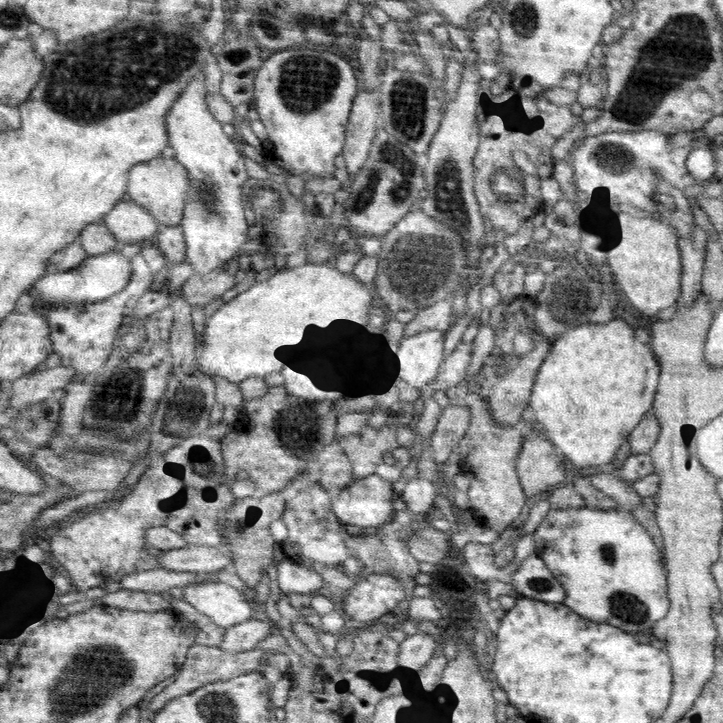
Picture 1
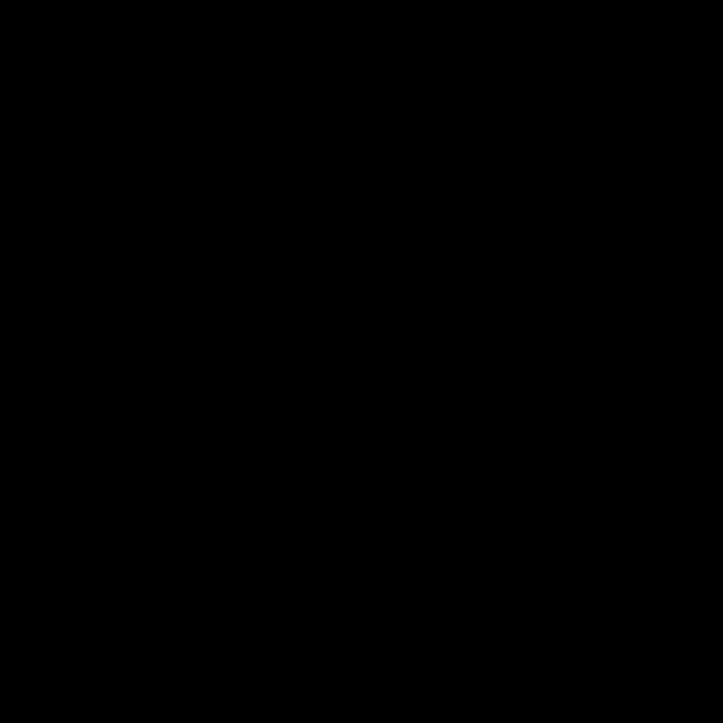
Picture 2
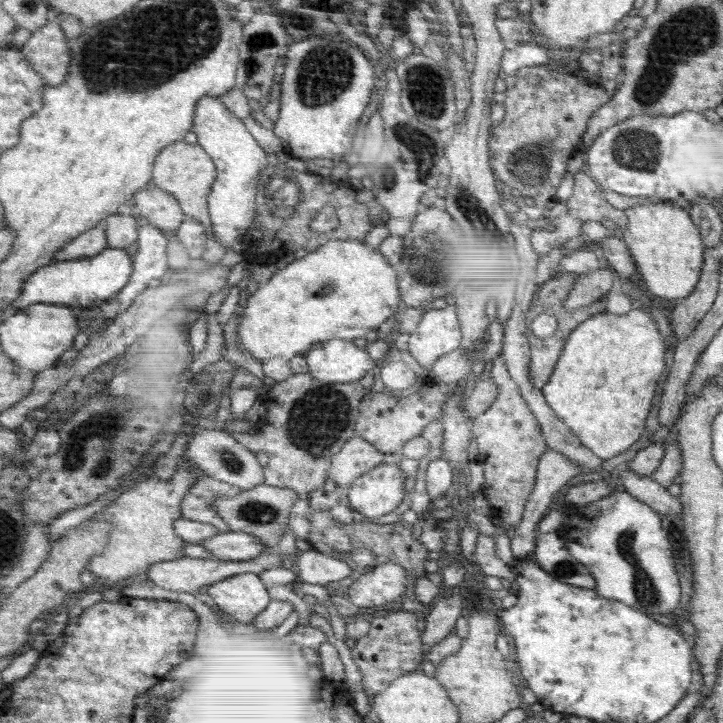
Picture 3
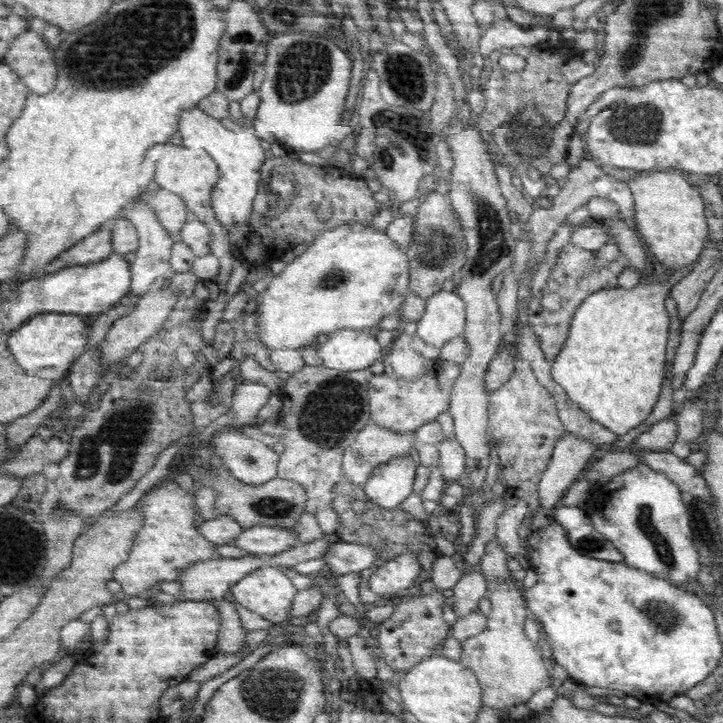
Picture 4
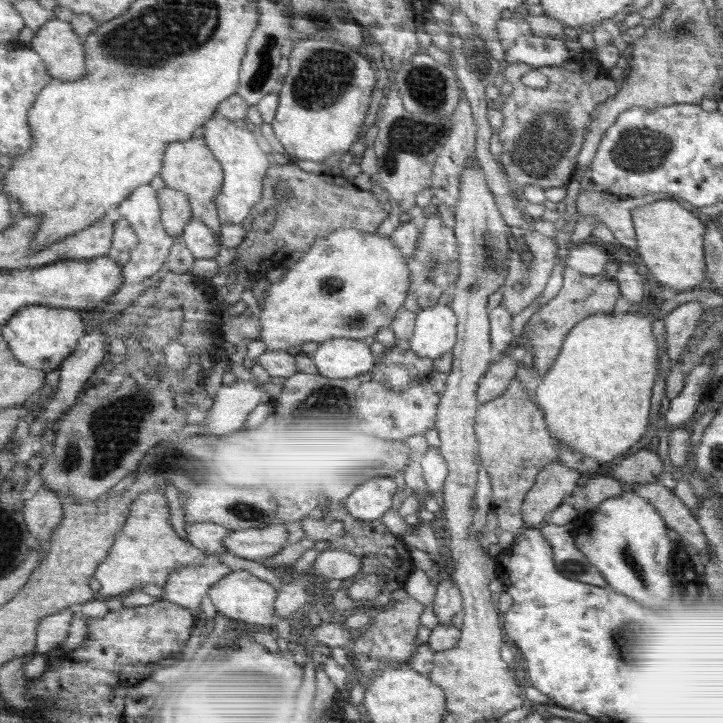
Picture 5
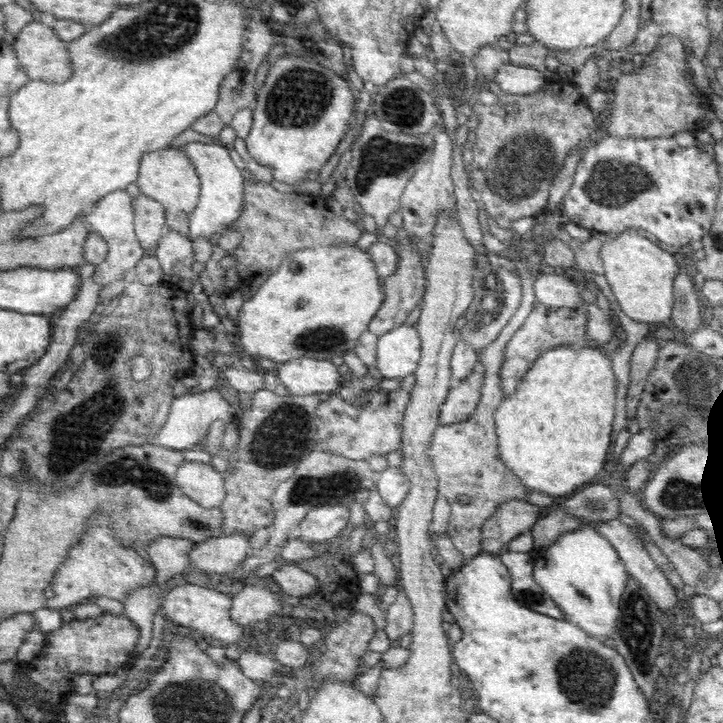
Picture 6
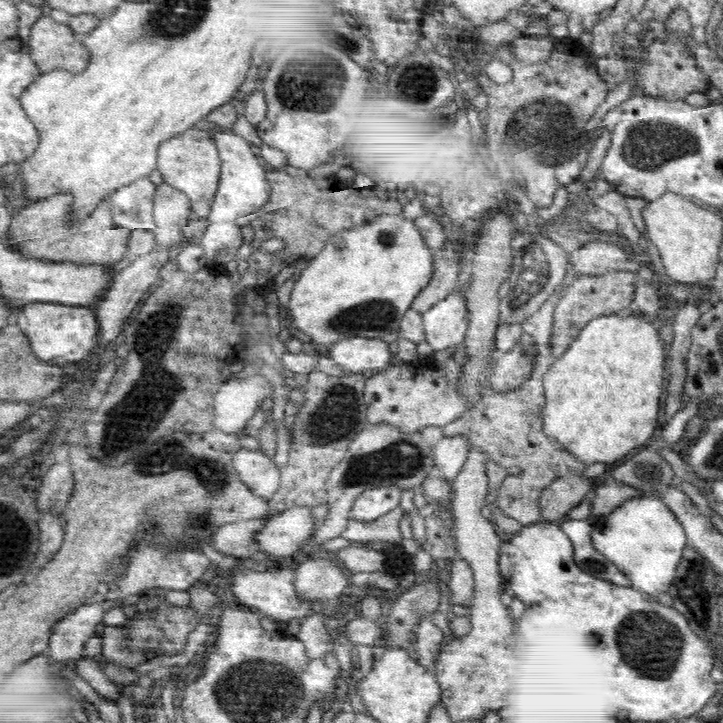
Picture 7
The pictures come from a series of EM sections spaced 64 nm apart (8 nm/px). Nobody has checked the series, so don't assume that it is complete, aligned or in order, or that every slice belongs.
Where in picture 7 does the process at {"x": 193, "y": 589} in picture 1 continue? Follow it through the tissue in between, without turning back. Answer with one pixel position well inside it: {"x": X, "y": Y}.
{"x": 276, "y": 593}

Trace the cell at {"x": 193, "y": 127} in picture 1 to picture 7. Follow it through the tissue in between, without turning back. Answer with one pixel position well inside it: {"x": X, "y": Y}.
{"x": 243, "y": 190}

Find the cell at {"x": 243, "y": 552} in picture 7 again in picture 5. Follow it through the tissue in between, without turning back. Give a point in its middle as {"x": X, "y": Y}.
{"x": 209, "y": 537}

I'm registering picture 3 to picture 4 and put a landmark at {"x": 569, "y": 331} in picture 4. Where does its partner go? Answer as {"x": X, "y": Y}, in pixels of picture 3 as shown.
{"x": 560, "y": 354}

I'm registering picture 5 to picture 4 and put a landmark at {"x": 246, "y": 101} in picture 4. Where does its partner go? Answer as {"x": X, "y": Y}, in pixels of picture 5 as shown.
{"x": 266, "y": 103}

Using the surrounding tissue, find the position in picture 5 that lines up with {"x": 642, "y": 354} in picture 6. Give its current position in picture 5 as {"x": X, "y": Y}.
{"x": 678, "y": 318}

